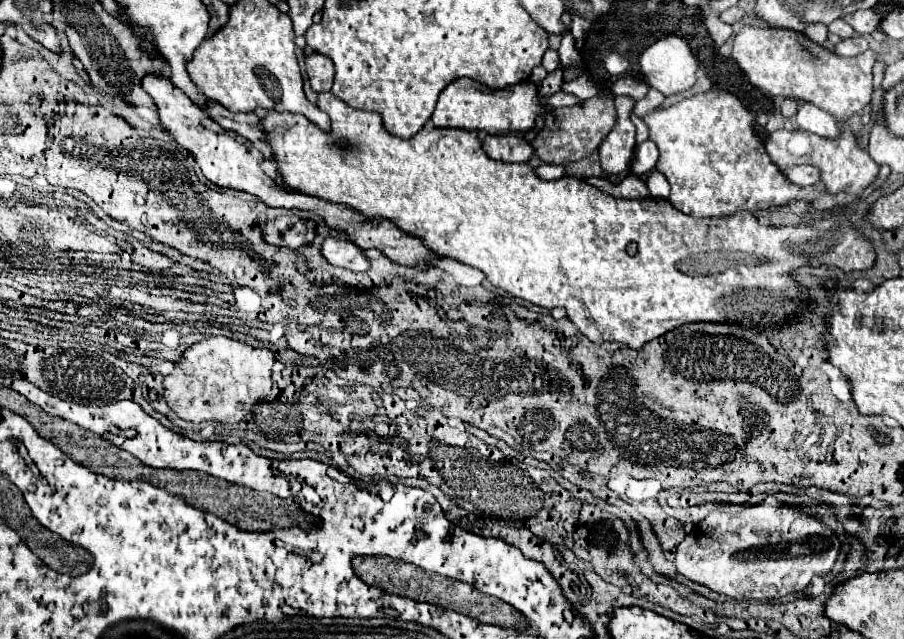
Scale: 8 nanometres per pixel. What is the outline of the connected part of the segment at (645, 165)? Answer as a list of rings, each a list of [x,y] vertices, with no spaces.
[[[646,140],[642,142],[636,152],[634,152],[634,158],[632,158],[632,172],[634,174],[644,174],[648,170],[652,170],[656,166],[656,160],[658,160],[658,150],[656,150],[656,144]]]

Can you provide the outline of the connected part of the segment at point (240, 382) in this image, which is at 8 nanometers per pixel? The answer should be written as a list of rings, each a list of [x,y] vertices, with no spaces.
[[[204,338],[184,350],[174,370],[164,376],[164,400],[178,418],[200,422],[238,424],[254,404],[264,402],[270,394],[270,370],[274,352],[268,348],[252,348],[232,338]]]

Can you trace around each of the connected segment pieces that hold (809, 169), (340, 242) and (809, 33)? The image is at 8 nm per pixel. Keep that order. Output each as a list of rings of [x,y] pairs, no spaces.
[[[792,166],[782,170],[782,174],[796,186],[812,186],[820,182],[820,174],[814,166]]]
[[[328,236],[322,242],[322,256],[340,268],[348,268],[352,272],[366,272],[370,268],[370,262],[362,254],[362,250],[342,236]]]
[[[808,24],[806,26],[806,38],[810,38],[814,44],[824,44],[828,38],[828,28],[824,24]]]

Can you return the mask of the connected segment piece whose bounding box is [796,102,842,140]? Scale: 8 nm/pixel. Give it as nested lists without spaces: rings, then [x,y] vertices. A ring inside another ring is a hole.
[[[802,104],[798,108],[798,114],[796,114],[796,120],[798,120],[798,126],[802,130],[808,130],[812,134],[818,134],[822,138],[838,138],[842,134],[842,128],[838,126],[838,122],[824,110],[816,108],[814,104]]]

